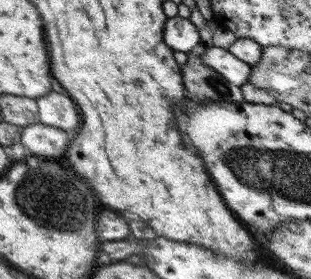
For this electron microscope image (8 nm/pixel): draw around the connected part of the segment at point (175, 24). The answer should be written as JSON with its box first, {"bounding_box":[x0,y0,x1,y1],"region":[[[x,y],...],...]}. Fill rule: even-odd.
{"bounding_box":[162,16,200,54],"region":[[[175,16],[167,19],[163,26],[162,41],[174,52],[184,54],[200,45],[198,30],[189,19]]]}

